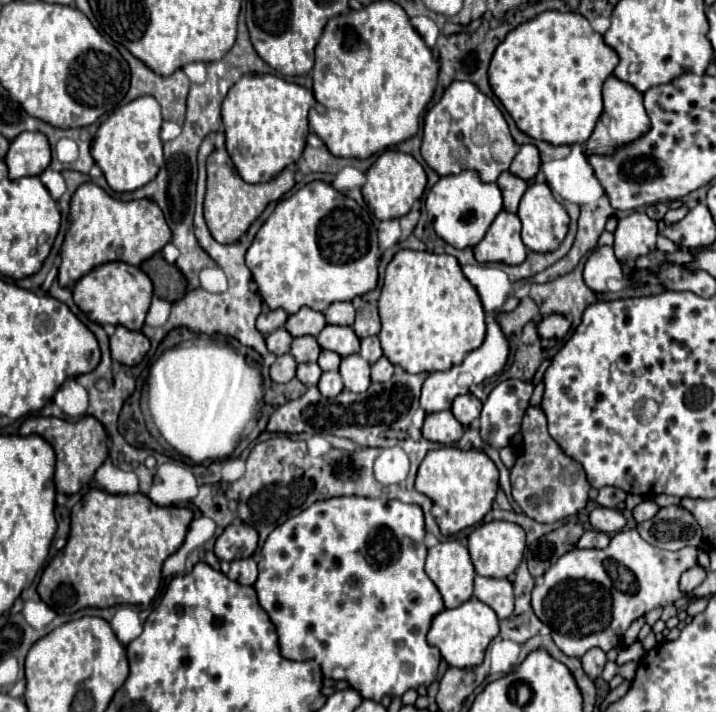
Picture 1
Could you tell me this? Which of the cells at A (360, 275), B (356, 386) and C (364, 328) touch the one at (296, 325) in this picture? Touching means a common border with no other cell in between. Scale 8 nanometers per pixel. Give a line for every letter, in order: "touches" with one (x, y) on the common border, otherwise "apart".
A: touches (306, 306)
B: apart
C: apart

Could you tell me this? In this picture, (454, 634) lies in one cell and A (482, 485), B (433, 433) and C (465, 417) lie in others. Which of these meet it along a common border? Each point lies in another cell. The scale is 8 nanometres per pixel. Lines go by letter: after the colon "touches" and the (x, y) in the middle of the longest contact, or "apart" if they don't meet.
A: apart
B: apart
C: apart

